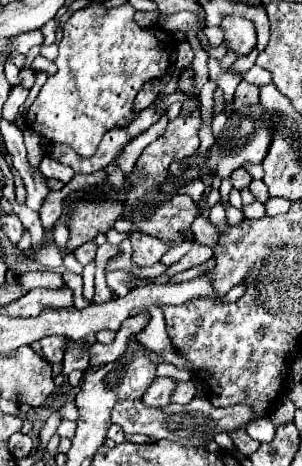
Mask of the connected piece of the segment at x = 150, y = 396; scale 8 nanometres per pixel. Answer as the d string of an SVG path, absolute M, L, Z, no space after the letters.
M156 378L140 400L150 408L164 408L170 402L170 394L174 392L174 384L176 384L176 380Z

